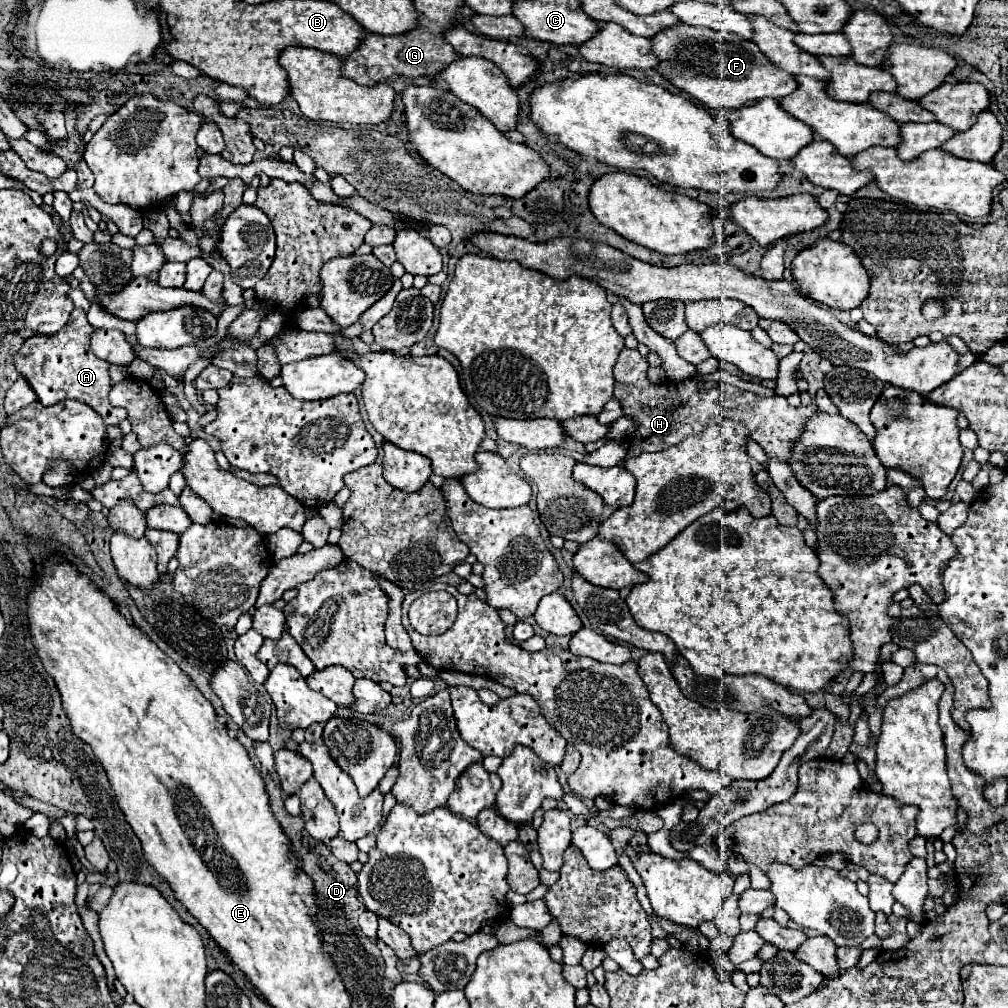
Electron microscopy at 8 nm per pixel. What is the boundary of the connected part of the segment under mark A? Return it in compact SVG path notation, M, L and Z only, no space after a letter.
M74 308L70 314L70 322L66 326L50 336L32 336L28 338L22 348L14 356L14 366L20 376L26 378L30 388L36 392L40 404L54 406L62 400L80 400L94 408L104 424L116 426L126 418L126 410L114 408L108 402L108 390L112 386L112 380L108 376L108 364L106 360L100 360L90 350L90 334L92 326L86 320L86 312L80 308Z

